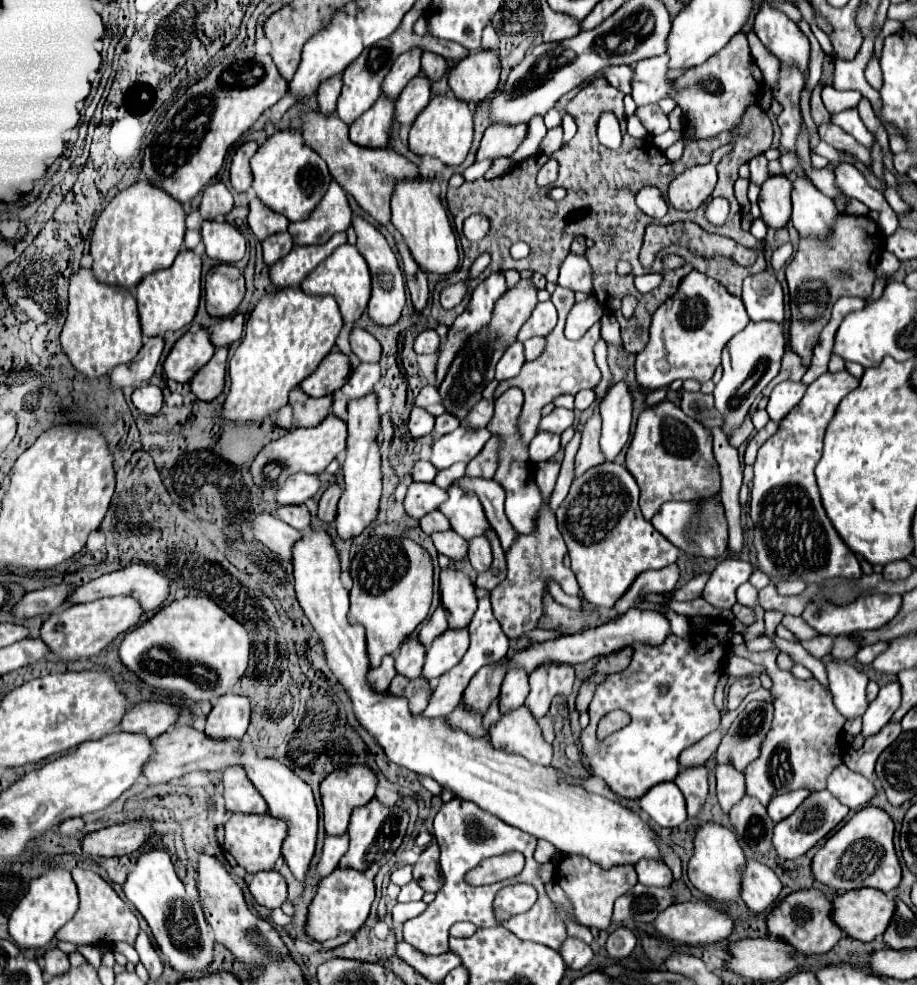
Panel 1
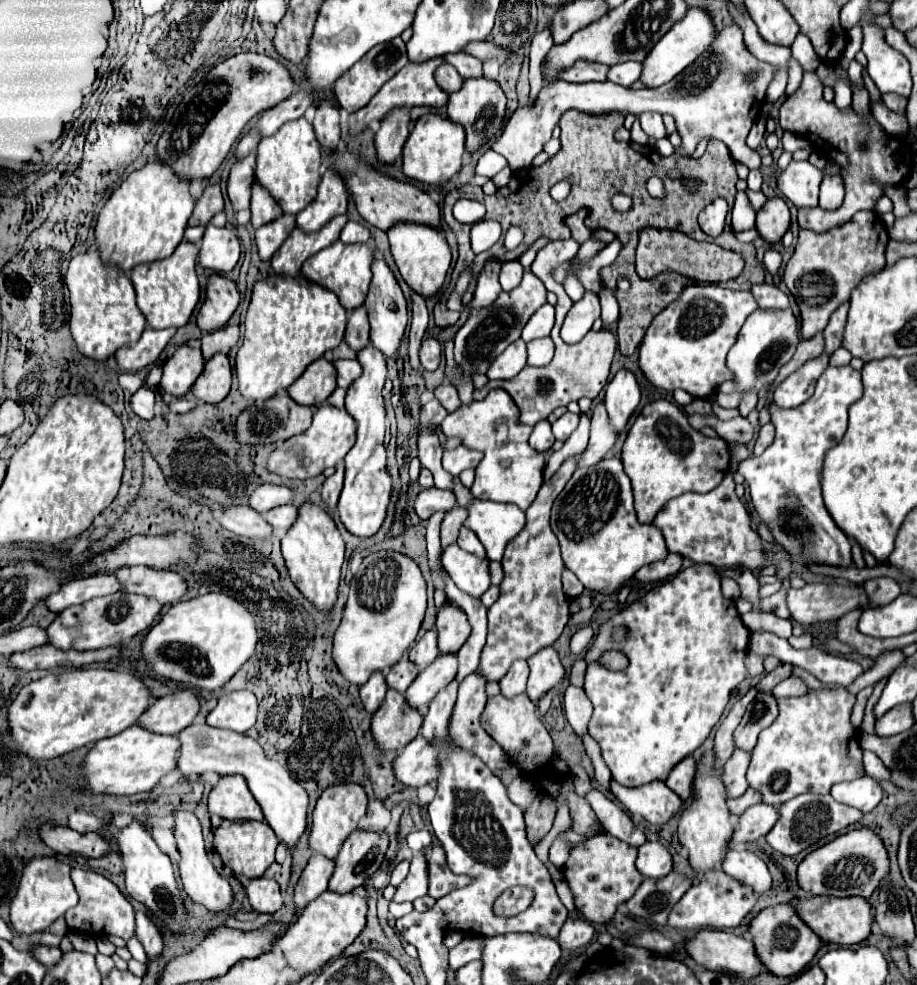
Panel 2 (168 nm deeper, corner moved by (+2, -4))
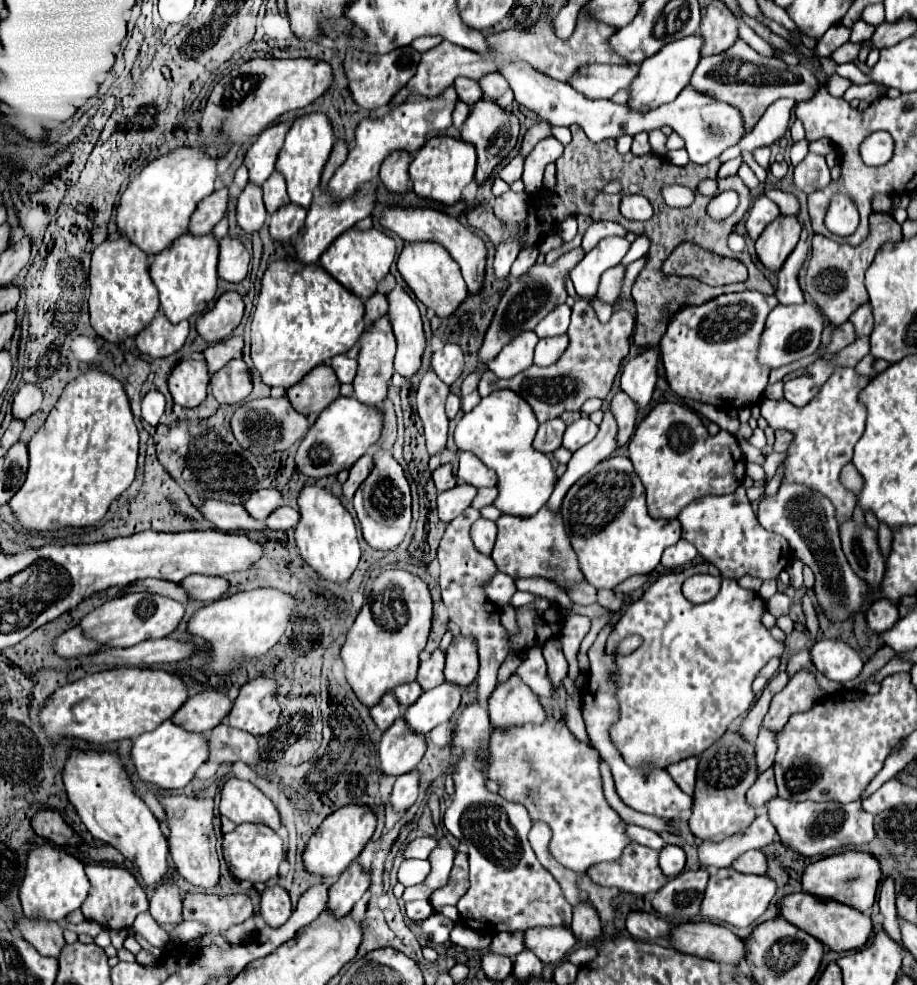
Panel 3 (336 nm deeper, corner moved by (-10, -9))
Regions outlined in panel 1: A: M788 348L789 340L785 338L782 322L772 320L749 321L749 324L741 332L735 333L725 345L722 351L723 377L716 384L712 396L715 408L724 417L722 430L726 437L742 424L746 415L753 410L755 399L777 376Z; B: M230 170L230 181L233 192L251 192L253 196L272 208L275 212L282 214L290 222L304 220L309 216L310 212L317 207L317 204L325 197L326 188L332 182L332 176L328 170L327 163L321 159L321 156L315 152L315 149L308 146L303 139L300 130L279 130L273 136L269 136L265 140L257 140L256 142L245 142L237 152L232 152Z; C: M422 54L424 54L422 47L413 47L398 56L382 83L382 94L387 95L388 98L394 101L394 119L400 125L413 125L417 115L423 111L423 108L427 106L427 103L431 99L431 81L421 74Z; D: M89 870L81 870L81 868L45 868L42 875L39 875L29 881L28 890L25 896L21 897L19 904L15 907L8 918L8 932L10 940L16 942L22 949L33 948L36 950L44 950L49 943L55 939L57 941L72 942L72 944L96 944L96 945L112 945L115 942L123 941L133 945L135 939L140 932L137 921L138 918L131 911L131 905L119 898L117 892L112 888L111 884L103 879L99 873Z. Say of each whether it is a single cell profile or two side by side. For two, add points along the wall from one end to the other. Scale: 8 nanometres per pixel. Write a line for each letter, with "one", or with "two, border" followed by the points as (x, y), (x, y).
A: one
B: two, border (259, 142), (256, 151), (249, 161), (251, 191)
C: two, border (420, 74), (413, 77), (402, 88), (395, 101)
D: two, border (70, 868), (69, 873), (77, 889), (78, 907), (72, 917), (54, 937)

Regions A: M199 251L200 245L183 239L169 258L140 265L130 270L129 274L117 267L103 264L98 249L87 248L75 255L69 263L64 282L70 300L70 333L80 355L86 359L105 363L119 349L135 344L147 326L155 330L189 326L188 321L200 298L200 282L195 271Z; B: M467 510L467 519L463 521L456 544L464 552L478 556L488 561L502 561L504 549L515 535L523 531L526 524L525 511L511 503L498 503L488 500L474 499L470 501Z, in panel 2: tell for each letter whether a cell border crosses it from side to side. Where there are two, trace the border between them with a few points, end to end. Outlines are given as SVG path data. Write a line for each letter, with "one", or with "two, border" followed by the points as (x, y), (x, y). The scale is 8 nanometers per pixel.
A: two, border (129, 274), (128, 276), (135, 294), (136, 306), (145, 318), (147, 325)
B: two, border (463, 527), (469, 528), (476, 536), (482, 544), (487, 558)

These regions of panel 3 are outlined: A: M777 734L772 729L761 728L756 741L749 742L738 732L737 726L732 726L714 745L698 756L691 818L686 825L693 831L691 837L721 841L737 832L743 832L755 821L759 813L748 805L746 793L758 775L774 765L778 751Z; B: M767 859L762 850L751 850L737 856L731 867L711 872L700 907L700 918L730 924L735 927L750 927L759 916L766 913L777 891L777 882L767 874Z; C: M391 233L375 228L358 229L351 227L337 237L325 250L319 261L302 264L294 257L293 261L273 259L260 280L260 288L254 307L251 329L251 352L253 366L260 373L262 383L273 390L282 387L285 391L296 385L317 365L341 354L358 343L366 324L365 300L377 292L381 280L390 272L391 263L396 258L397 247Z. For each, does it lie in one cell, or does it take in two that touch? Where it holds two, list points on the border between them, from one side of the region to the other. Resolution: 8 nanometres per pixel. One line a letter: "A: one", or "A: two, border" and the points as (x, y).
A: two, border (754, 742), (755, 765), (759, 774)
B: two, border (731, 867), (733, 866), (745, 873), (767, 874)
C: two, border (317, 262), (340, 283), (363, 302)

